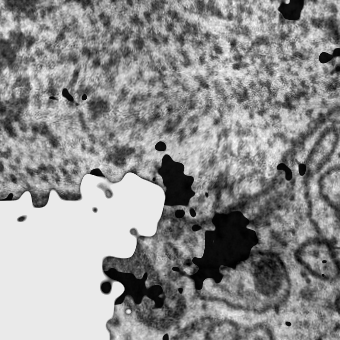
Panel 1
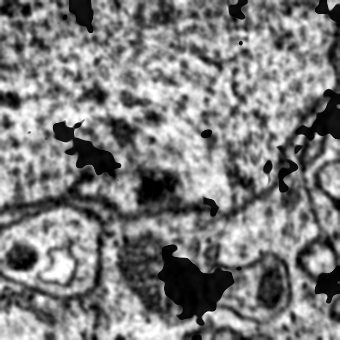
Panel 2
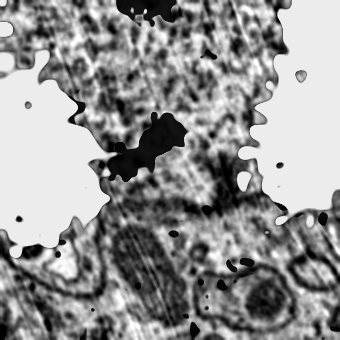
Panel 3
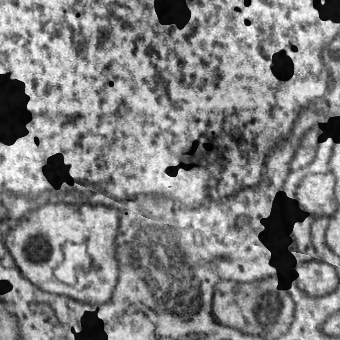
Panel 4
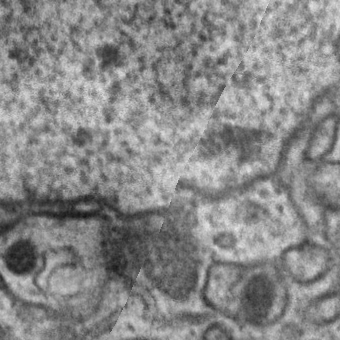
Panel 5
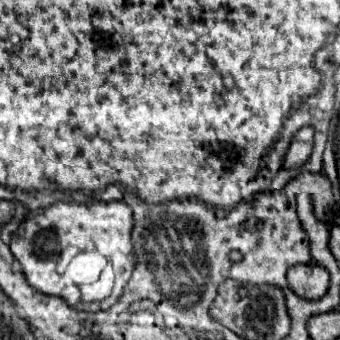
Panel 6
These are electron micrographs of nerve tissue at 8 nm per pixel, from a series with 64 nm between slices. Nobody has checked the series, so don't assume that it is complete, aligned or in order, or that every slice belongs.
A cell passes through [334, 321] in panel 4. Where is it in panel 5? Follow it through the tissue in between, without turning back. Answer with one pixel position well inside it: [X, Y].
[327, 309]

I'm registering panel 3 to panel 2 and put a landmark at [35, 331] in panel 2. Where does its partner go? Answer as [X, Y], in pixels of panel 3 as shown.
[41, 325]

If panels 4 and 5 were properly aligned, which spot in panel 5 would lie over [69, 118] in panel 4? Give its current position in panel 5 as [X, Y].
[75, 136]

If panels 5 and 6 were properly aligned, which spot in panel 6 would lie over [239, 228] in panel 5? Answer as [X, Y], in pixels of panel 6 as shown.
[247, 244]

